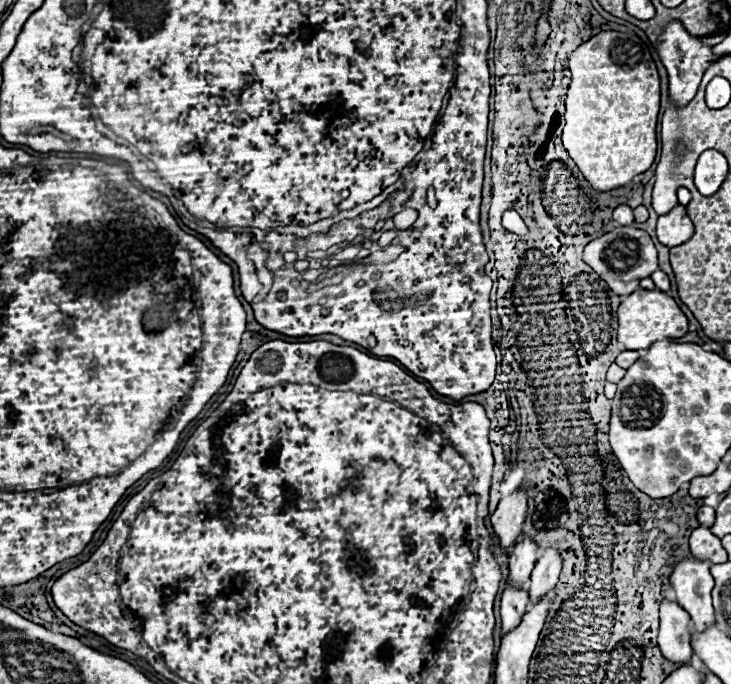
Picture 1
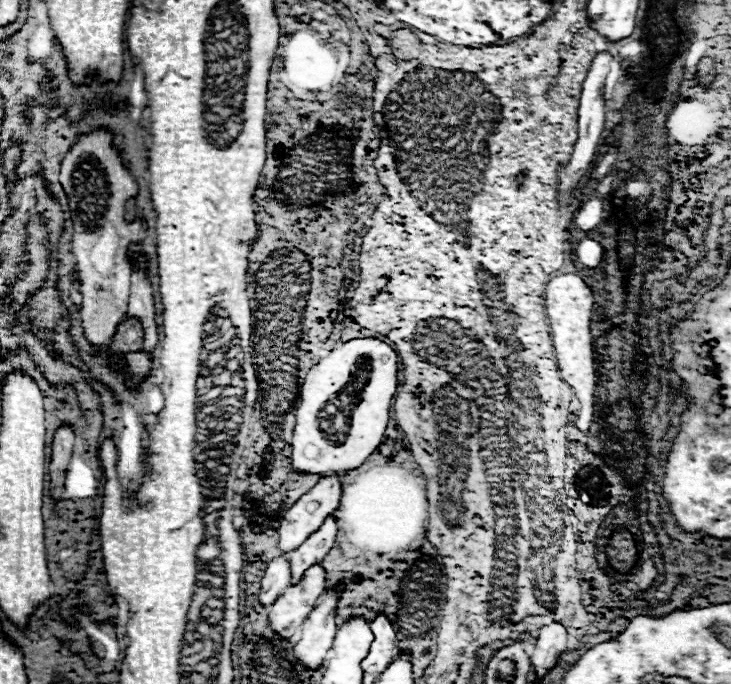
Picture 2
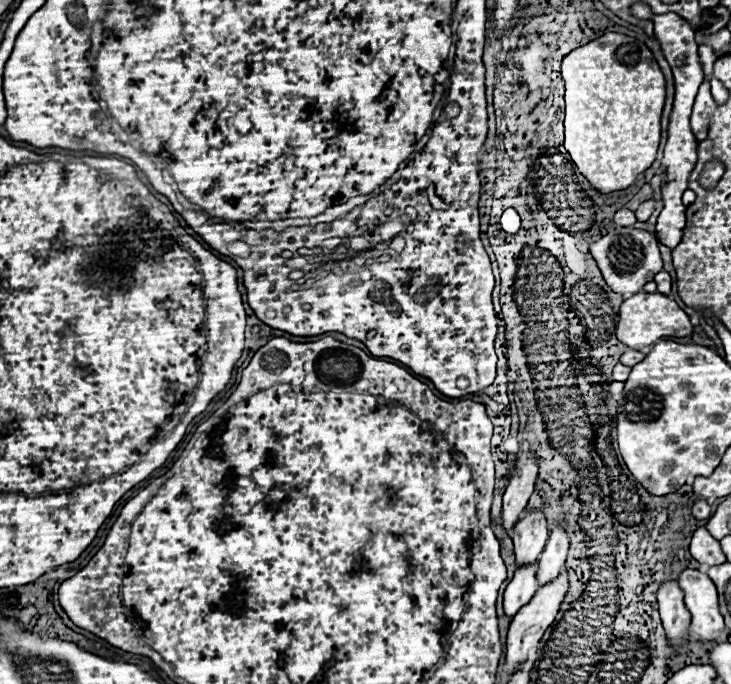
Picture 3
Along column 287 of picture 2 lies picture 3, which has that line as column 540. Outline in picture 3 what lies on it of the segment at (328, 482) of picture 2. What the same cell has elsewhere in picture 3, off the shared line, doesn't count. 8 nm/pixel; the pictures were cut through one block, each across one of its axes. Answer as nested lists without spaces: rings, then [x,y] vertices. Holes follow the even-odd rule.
[[[530,512],[526,518],[522,518],[512,532],[514,540],[514,556],[516,566],[528,566],[534,564],[542,552],[542,548],[548,542],[548,528],[546,518],[542,512]]]

